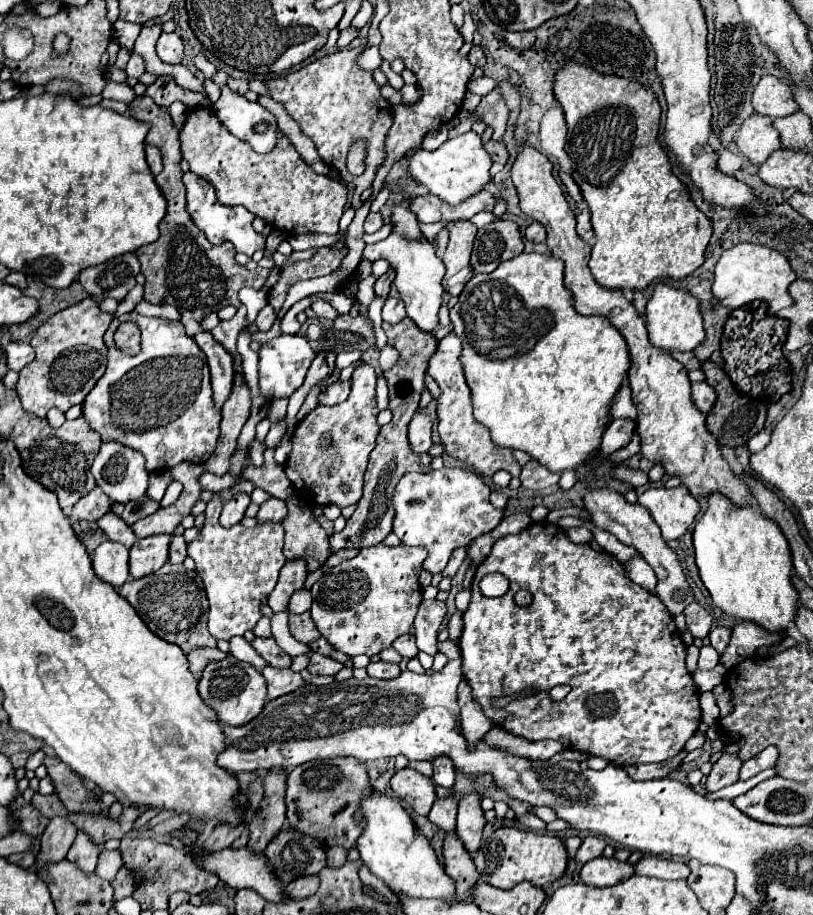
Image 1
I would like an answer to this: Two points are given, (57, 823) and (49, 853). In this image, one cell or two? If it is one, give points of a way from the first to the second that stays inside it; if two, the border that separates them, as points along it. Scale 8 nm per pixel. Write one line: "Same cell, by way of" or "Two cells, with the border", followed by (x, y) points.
Same cell, by way of (56, 839)

